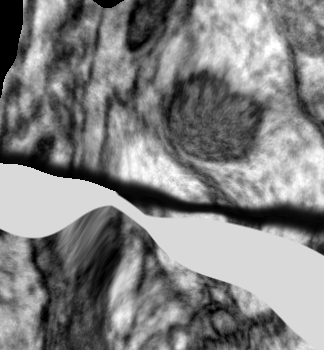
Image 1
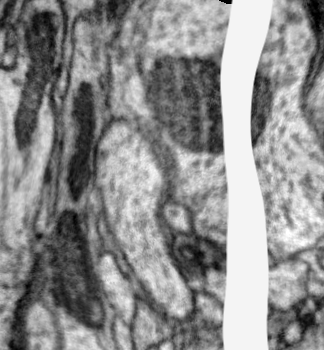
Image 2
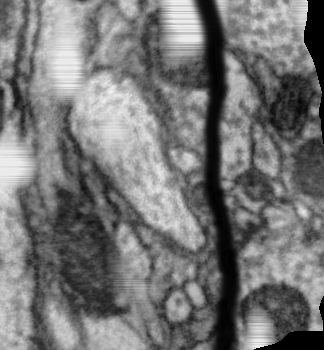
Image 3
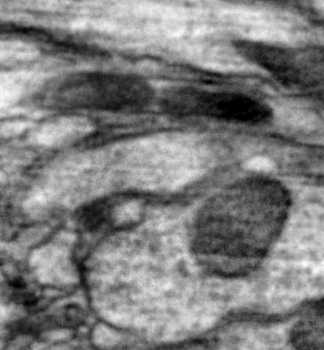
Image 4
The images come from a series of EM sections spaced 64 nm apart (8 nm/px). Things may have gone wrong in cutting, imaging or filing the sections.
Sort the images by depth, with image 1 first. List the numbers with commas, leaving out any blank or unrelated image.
1, 3, 2, 4

